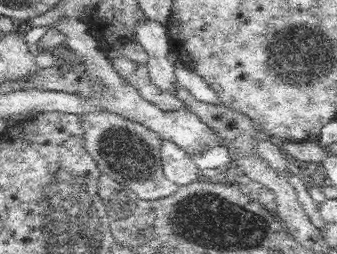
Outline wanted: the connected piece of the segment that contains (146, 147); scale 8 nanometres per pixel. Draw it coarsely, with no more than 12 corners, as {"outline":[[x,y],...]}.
{"outline":[[99,109],[79,116],[101,173],[164,198],[162,139]]}

